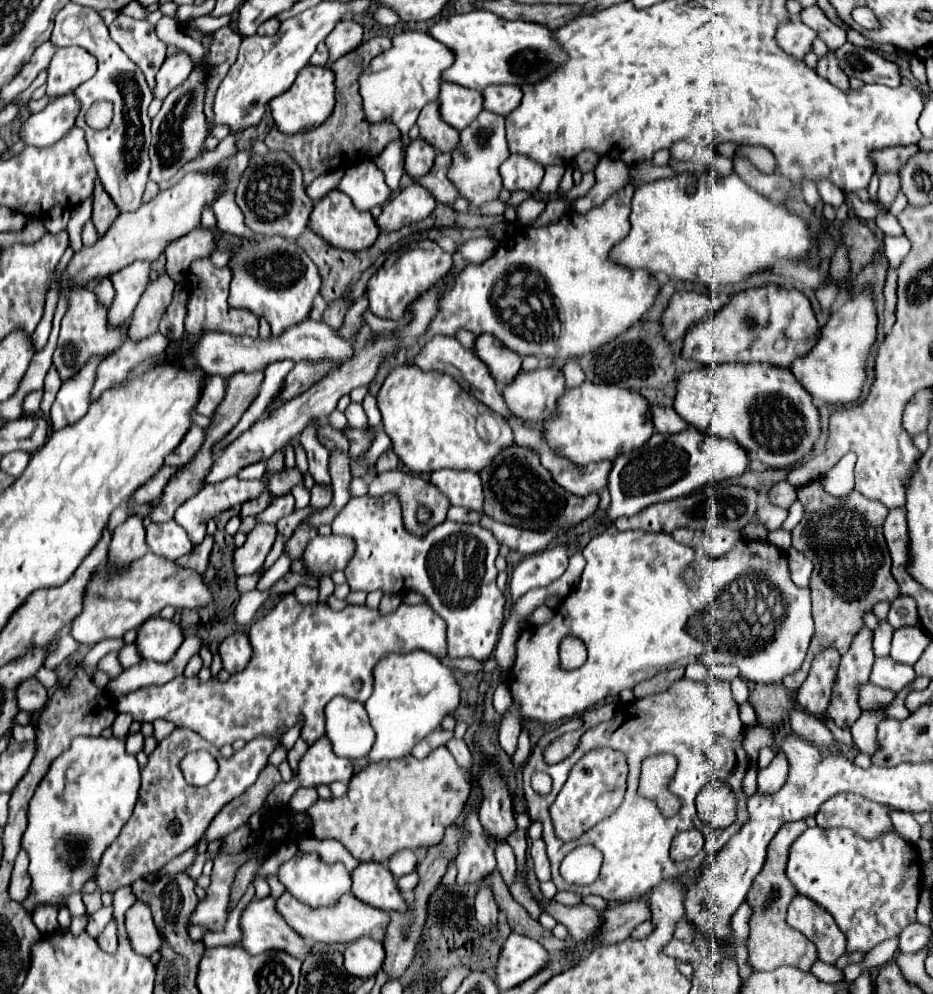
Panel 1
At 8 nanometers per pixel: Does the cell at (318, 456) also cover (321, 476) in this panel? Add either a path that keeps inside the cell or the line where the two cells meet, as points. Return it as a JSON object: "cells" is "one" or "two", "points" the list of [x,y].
{"cells":"one","points":[[324,467]]}

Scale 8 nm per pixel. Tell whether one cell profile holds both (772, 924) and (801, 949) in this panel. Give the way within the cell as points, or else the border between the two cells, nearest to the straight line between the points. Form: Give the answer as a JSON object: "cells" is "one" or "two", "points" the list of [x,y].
{"cells":"one","points":[[782,941]]}

